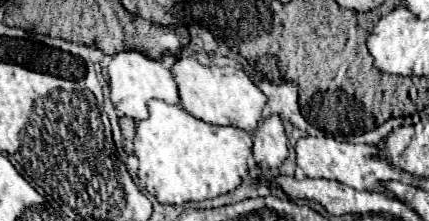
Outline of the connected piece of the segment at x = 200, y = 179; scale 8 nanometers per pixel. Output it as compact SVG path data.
M157 99L147 103L149 117L137 123L135 133L135 155L139 157L139 181L145 189L163 205L183 205L187 201L205 201L219 195L225 195L237 189L247 177L247 157L251 155L251 135L237 127L219 127L205 123L189 115L181 105L169 105Z

